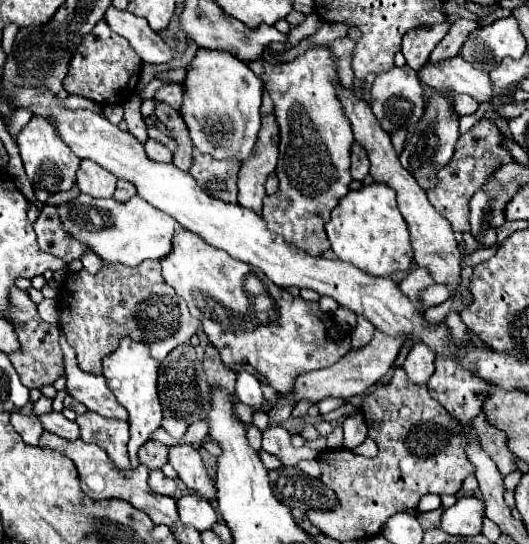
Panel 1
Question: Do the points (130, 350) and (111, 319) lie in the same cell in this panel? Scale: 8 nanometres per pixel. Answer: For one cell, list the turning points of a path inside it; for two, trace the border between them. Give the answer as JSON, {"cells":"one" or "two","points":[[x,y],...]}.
{"cells":"two","points":[[101,374],[102,359],[107,354],[113,353],[118,348],[121,338],[125,336],[130,336],[134,341],[149,345],[151,356],[161,362]]}

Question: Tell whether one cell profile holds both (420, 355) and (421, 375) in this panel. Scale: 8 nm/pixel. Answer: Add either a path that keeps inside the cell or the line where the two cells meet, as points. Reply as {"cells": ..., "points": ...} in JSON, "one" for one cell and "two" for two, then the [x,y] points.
{"cells":"one","points":[[421,365]]}

